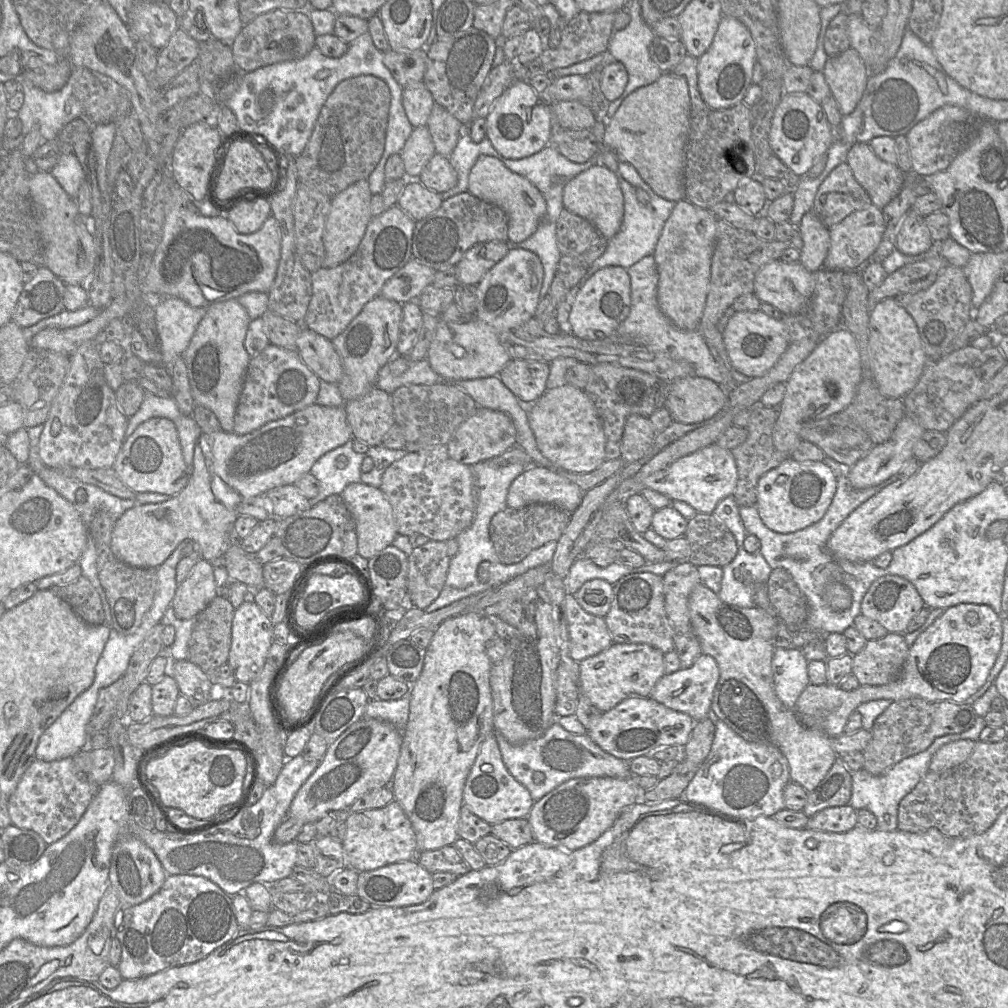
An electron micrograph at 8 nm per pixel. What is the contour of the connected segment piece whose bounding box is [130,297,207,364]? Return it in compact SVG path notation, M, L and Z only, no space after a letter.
M163 297L154 309L157 332L160 339L160 350L151 349L138 328L136 328L130 335L130 340L136 342L136 356L146 364L171 364L176 358L182 356L188 348L200 321L206 313L206 309L203 307L193 307L177 297Z

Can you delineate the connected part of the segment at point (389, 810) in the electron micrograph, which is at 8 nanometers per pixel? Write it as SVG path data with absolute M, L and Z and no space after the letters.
M394 799L382 808L351 812L342 841L346 867L357 872L375 870L399 861L417 859L418 848L410 820Z

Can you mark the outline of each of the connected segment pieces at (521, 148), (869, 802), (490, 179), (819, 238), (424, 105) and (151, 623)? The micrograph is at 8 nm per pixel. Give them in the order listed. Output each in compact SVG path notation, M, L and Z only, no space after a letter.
M513 81L494 103L486 122L486 137L508 159L521 159L538 153L549 144L553 134L551 103L539 95L529 81Z
M977 716L974 725L968 730L958 734L947 734L936 738L926 750L901 760L882 775L872 775L863 768L859 771L852 772L852 795L849 805L855 810L867 809L872 812L877 819L876 829L878 830L894 831L898 829L898 808L900 801L910 793L927 774L935 752L940 747L950 742L964 739L973 741L979 740L980 733L985 726L984 717Z
M481 155L472 167L468 192L501 207L508 217L508 242L518 244L533 235L541 224L548 222L547 202L543 194L527 178L512 172L496 157Z
M810 211L802 217L797 229L803 239L799 262L809 272L821 269L830 246L829 228Z
M421 83L403 88L402 104L411 125L419 127L426 126L435 101L424 83Z
M185 539L177 546L172 554L157 567L157 591L151 608L142 620L140 625L142 628L151 630L156 624L160 623L166 610L171 605L178 587L178 583L176 582L176 568L182 558L182 550L188 543L194 546L194 550L198 550L198 544L194 540Z

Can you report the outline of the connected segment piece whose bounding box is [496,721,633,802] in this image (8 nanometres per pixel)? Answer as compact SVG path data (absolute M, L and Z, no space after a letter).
M557 721L541 737L521 744L511 744L499 733L496 733L496 739L506 768L528 789L534 802L570 779L589 777L627 779L633 776L627 762L605 752L587 734L573 734Z

